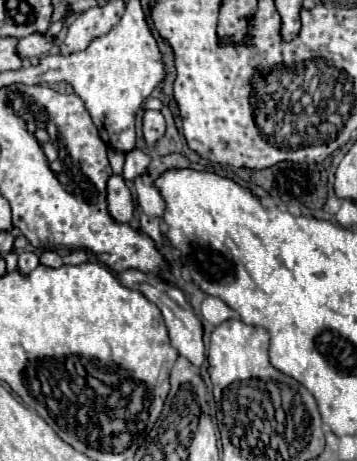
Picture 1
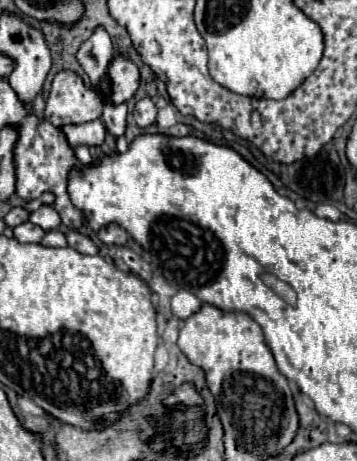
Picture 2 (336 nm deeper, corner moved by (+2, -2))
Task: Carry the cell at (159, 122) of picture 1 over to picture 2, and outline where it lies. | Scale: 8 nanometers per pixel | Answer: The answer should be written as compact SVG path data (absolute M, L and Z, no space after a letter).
M143 98L135 104L135 122L139 128L147 128L151 124L155 124L155 118L157 118L157 106L153 104L151 98Z

